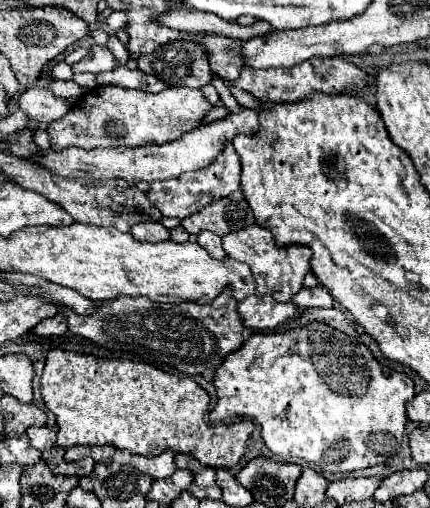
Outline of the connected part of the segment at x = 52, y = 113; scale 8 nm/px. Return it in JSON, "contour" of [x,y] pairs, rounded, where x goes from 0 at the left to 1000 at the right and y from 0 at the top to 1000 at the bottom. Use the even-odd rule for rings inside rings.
{"contour":[[[65,173],[42,189],[42,209],[84,240],[116,244],[144,232],[167,209],[153,193],[130,193],[112,173]]]}

